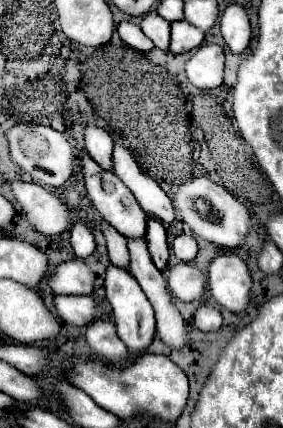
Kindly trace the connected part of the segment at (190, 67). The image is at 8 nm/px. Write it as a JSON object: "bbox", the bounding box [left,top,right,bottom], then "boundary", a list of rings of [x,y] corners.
{"bbox":[186,44,224,90],"boundary":[[[202,44],[186,62],[188,80],[200,90],[214,90],[222,86],[224,50],[218,44]]]}

